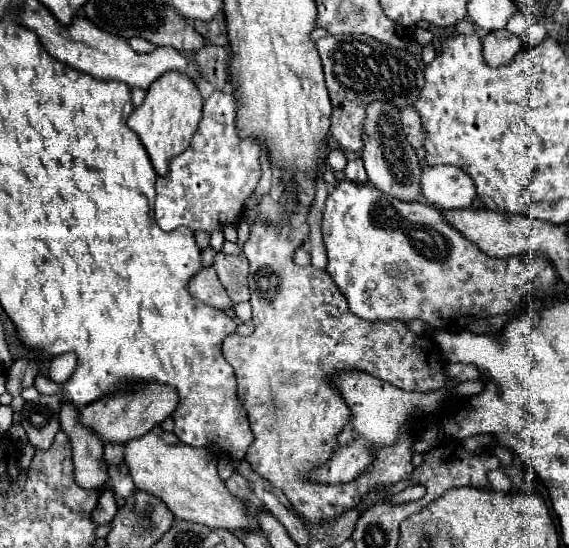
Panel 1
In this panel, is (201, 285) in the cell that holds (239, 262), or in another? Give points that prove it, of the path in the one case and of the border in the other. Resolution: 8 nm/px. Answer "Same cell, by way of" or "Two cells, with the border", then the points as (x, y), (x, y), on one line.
Two cells, with the border (213, 264), (223, 287), (225, 287), (229, 297), (235, 304)

